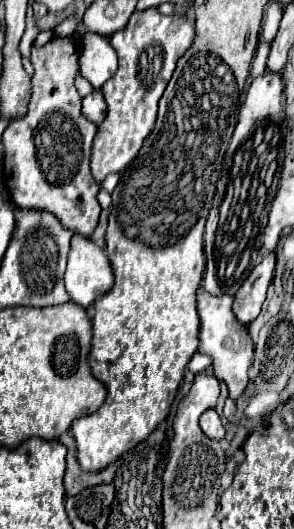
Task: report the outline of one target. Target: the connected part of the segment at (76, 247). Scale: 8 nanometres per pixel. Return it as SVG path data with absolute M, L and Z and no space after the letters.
M74 236L70 242L68 268L64 276L66 292L72 302L88 308L96 298L104 296L114 282L112 266L102 248L84 236Z

